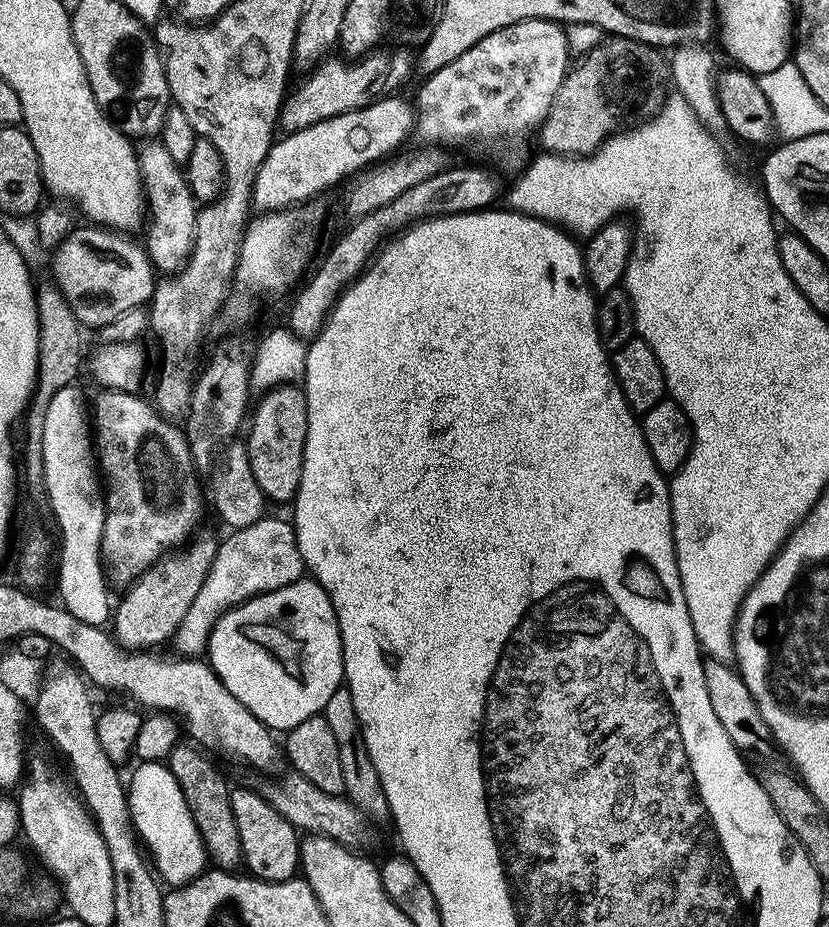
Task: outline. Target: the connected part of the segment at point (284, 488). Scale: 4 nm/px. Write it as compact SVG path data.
M281 384L278 388L269 388L263 393L256 413L251 413L252 429L248 432L246 447L250 458L250 470L269 501L291 501L296 495L296 486L300 482L300 471L304 461L304 443L306 442L306 398L303 387Z

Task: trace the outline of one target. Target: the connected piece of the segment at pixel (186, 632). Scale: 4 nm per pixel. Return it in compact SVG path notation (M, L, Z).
M268 514L250 526L237 528L227 534L229 536L225 540L219 541L216 557L206 574L206 582L202 582L202 590L198 590L194 602L190 602L190 608L176 630L174 645L181 657L196 658L207 649L208 634L223 612L264 592L290 586L290 582L305 575L296 530L289 521L287 524Z

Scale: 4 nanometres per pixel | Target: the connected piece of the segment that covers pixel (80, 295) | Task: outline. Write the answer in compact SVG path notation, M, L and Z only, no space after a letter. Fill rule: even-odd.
M84 226L88 228L73 227L54 249L56 257L52 260L52 275L56 288L65 296L70 310L76 315L77 322L85 329L95 328L101 330L110 323L114 323L120 315L136 307L145 307L152 299L154 287L154 268L149 261L148 253L138 243L132 241L131 235L117 232L103 226Z

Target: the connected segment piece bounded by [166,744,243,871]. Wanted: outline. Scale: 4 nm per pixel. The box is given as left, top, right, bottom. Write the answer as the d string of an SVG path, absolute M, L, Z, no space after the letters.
M183 744L174 746L166 758L166 764L184 792L184 798L190 808L196 829L203 840L207 859L219 871L235 871L241 867L243 856L241 839L238 838L237 823L234 820L231 787L228 788L225 778L204 756L206 754L197 747L191 747L183 746Z

